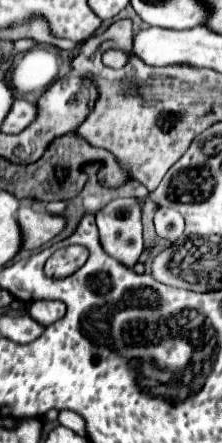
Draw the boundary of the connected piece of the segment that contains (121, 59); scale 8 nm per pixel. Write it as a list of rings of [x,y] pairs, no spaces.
[[[107,50],[103,54],[103,64],[109,68],[123,68],[129,60],[129,52],[123,50]]]

